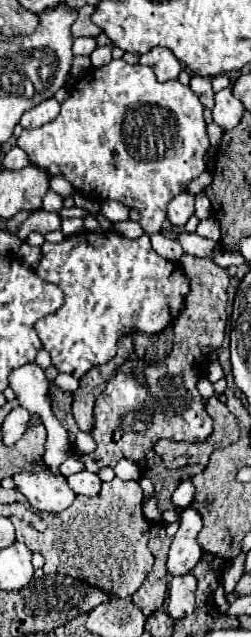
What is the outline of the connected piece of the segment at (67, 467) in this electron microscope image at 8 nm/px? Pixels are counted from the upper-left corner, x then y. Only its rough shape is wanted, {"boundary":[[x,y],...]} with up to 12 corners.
{"boundary":[[75,456],[59,466],[63,476],[71,476],[85,468]]}

